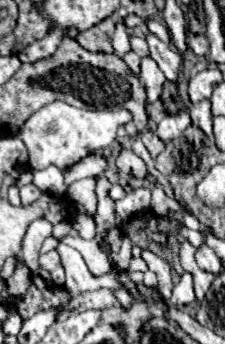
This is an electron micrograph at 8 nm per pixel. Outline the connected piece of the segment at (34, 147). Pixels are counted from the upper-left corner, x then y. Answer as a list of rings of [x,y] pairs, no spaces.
[[[54,101],[40,111],[32,113],[26,119],[26,125],[18,131],[18,137],[24,141],[30,153],[30,167],[44,169],[48,165],[56,165],[58,169],[68,169],[70,165],[82,161],[84,157],[106,149],[116,139],[116,129],[128,123],[132,115],[126,109],[116,111],[88,111],[76,109],[64,101]]]

